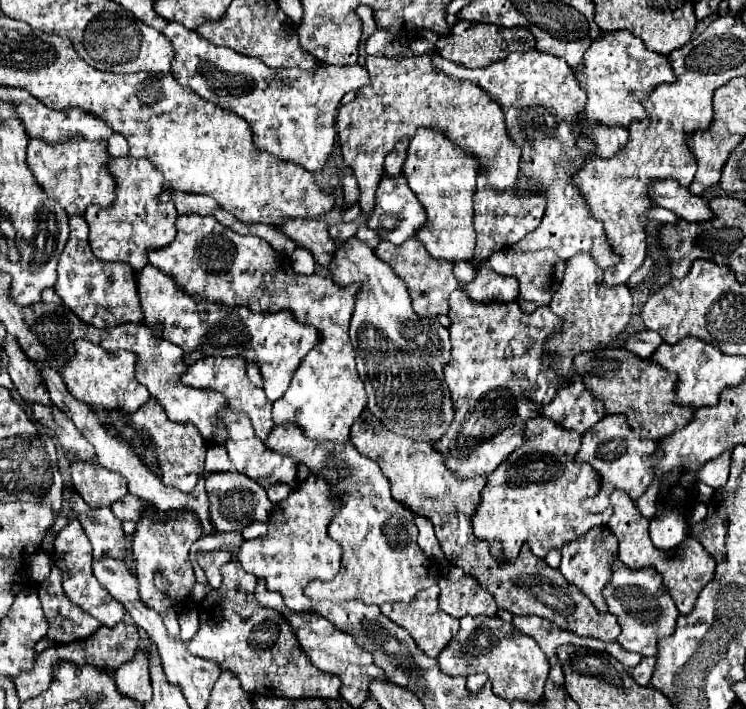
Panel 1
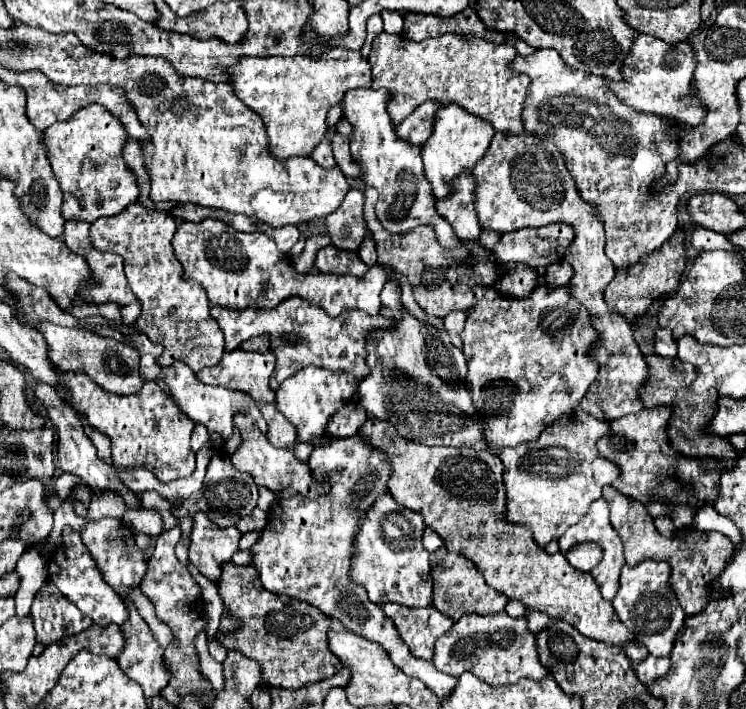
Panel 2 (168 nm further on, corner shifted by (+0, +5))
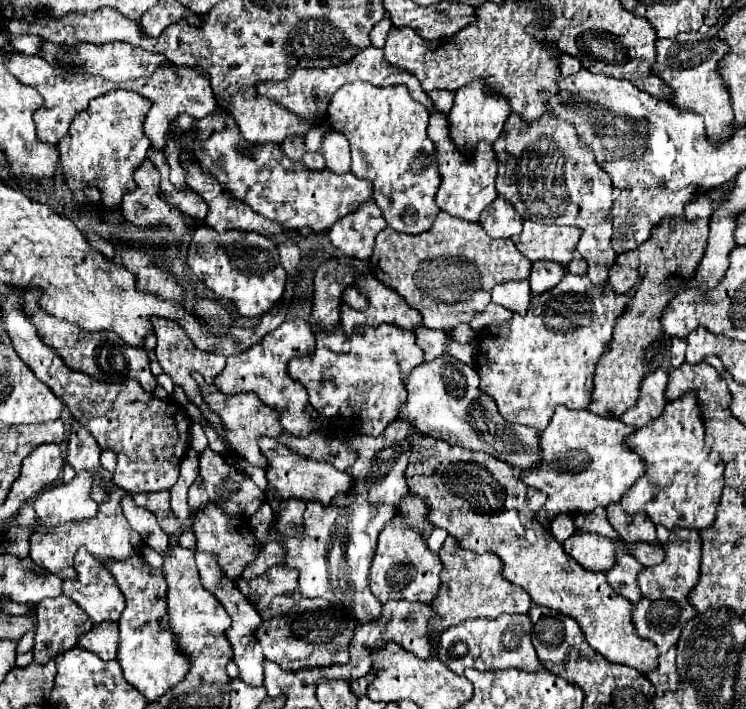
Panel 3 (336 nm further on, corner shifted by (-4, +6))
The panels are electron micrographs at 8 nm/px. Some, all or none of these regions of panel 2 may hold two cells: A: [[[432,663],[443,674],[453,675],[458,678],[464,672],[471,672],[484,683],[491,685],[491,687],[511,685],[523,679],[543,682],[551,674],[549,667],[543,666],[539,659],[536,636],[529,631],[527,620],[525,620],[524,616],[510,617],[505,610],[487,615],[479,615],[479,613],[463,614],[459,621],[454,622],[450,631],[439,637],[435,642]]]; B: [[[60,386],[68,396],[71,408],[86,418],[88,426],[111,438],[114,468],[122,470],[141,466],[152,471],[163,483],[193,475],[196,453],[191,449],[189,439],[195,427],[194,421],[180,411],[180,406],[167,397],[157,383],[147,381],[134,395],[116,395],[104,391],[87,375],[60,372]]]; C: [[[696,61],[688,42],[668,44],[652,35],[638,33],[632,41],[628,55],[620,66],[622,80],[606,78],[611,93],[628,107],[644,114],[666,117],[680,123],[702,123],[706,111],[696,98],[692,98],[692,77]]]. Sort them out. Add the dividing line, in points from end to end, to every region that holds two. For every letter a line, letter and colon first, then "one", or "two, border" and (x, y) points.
A: one
B: one
C: one

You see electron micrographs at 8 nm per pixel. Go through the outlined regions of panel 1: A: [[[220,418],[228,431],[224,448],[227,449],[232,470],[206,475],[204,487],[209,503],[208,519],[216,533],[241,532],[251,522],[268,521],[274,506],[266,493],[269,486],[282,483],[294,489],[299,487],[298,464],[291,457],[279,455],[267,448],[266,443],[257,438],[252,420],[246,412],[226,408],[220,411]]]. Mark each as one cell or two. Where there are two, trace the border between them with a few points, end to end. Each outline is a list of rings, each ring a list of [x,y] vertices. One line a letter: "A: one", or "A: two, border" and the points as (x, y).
A: two, border (232, 469), (247, 475), (265, 489)

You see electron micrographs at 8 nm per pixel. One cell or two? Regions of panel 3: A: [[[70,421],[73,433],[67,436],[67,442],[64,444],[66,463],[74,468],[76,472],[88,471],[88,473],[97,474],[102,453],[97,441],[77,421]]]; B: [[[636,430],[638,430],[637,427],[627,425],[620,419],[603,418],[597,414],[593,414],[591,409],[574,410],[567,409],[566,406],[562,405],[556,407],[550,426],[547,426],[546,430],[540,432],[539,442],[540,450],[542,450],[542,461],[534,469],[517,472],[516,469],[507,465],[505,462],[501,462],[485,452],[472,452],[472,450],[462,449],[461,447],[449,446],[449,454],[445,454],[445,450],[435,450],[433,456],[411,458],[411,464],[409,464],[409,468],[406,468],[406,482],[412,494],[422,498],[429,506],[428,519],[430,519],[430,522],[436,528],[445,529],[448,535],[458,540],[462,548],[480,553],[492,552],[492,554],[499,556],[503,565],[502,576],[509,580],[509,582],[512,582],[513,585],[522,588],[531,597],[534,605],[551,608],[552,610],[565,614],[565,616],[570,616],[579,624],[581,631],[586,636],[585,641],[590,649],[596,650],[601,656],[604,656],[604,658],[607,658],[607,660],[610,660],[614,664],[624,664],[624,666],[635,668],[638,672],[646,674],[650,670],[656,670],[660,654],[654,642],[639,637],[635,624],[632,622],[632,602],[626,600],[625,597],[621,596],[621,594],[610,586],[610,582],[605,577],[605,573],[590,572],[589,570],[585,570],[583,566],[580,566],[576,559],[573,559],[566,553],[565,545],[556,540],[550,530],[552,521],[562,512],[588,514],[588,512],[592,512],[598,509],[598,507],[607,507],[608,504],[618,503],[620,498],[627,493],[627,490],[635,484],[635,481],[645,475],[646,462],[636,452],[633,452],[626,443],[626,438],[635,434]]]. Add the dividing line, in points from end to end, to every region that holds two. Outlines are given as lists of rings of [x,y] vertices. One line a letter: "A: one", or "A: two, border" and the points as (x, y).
A: one
B: two, border (519, 472), (519, 476), (526, 484), (534, 486), (547, 496), (535, 518), (549, 527)

